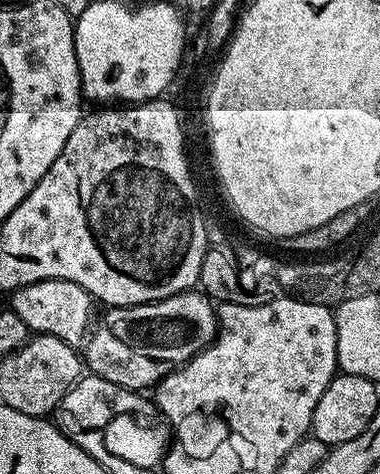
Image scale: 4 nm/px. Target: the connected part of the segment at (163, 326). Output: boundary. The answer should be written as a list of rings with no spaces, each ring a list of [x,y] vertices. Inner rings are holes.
[[[188,290],[158,300],[152,304],[134,304],[131,308],[108,307],[103,317],[98,317],[97,323],[90,329],[85,341],[85,364],[92,373],[122,388],[132,390],[154,389],[160,380],[164,380],[176,368],[187,363],[188,360],[203,348],[206,348],[217,335],[217,308],[202,291]]]

